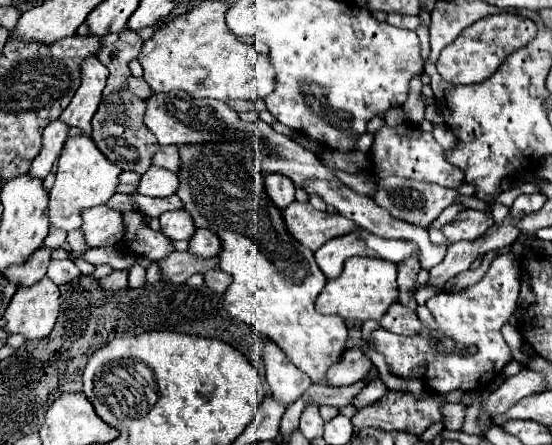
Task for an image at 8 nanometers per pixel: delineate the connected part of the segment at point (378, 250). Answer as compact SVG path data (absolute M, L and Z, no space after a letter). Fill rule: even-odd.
M360 228L354 234L344 234L342 238L334 238L326 242L326 246L318 248L314 256L316 256L316 264L326 274L326 278L338 278L344 260L352 256L372 256L372 258L382 258L398 264L402 262L402 258L414 252L416 250L414 246L410 246L410 242L376 238L368 230Z

